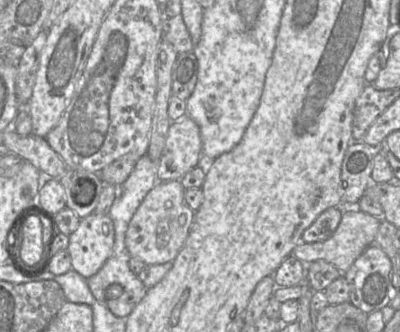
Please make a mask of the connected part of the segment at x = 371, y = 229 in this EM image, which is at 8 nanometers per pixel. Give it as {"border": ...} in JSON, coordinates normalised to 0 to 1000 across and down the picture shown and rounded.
{"border":[[[893,611],[885,627],[860,633],[843,690],[823,720],[788,732],[750,729],[735,744],[728,768],[763,798],[793,783],[810,783],[863,825],[910,753],[935,732],[950,672],[948,657],[895,633]]]}

